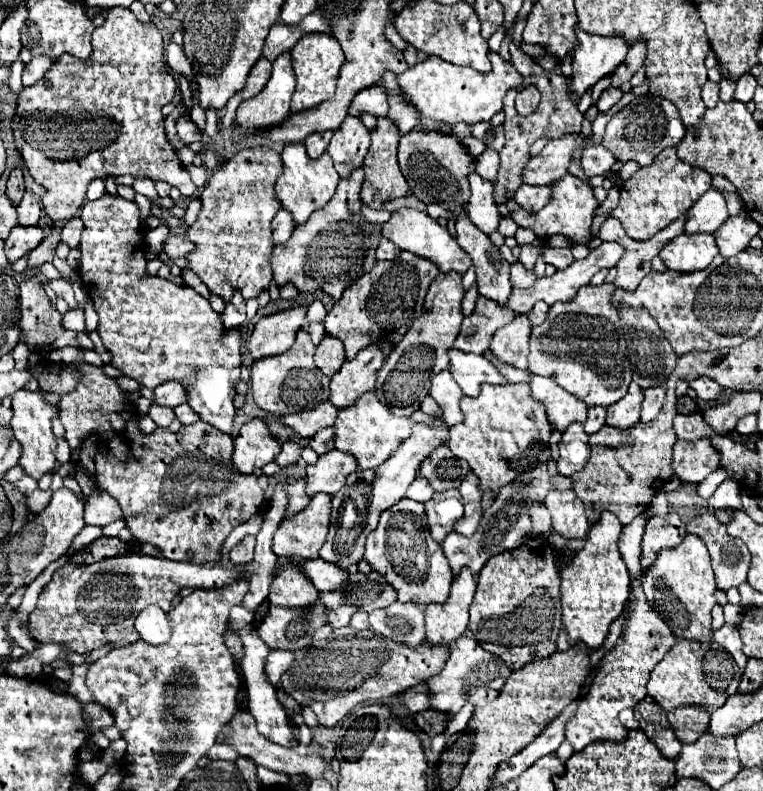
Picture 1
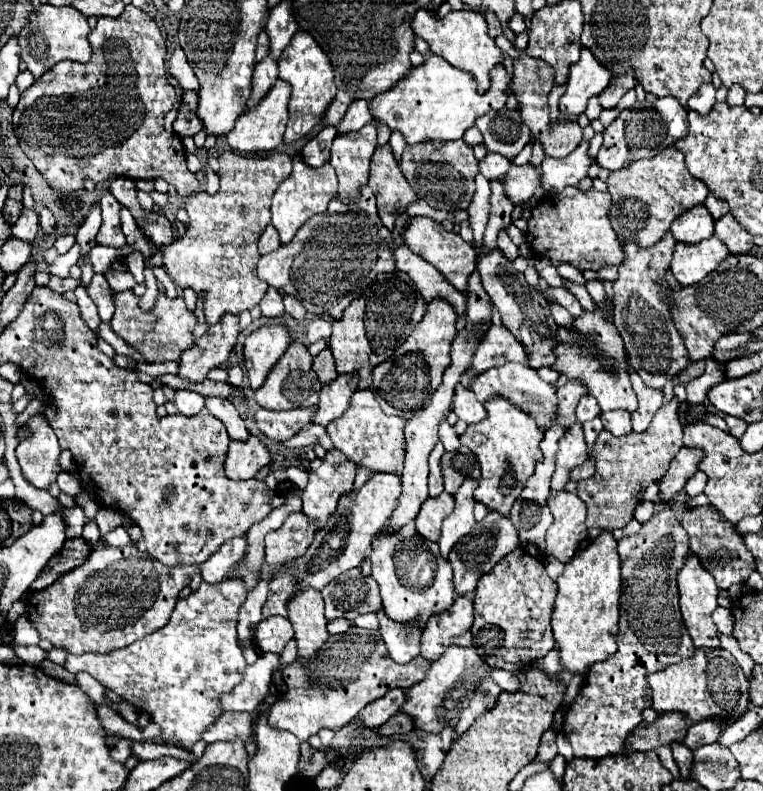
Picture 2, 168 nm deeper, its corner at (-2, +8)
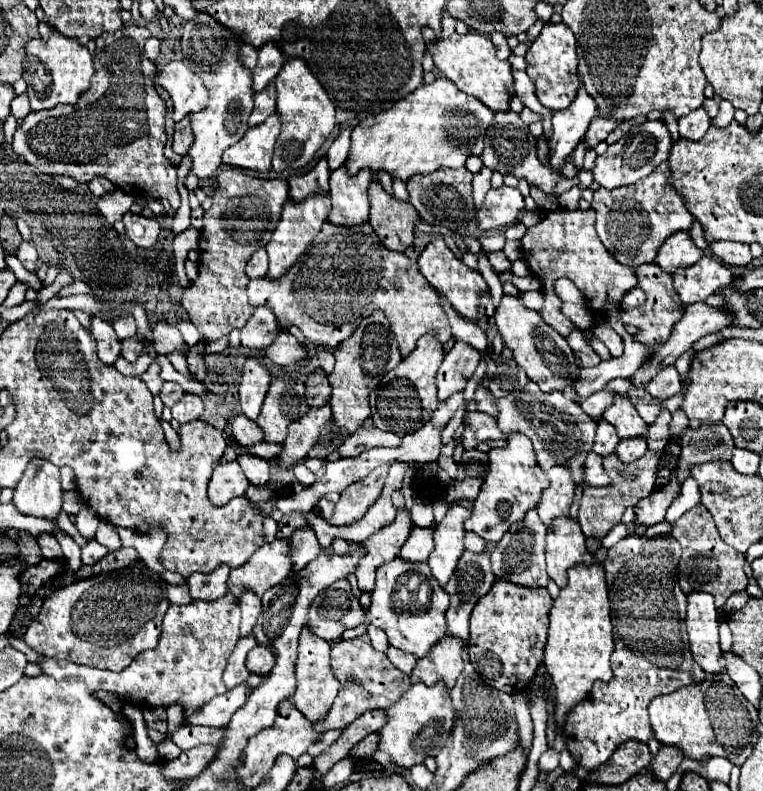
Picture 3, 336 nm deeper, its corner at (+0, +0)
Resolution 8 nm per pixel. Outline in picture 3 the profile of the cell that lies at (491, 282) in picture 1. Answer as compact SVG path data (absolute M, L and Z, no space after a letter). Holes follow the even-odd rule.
M504 296L494 318L504 344L514 354L514 360L518 362L520 368L524 368L528 378L536 382L542 392L564 390L564 388L570 388L572 382L576 382L576 378L580 376L580 366L568 342L564 342L564 338L554 328L544 324L538 312L524 308L518 296Z

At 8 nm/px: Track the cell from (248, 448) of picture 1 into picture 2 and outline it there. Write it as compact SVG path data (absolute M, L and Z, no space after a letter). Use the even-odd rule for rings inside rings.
M250 434L246 442L230 442L224 470L232 480L248 480L254 478L262 466L270 464L270 460L272 454L266 444L258 436Z

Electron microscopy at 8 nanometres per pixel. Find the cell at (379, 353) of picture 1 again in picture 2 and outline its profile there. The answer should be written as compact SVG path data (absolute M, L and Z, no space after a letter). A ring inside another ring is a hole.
M340 374L334 382L326 384L320 392L314 422L326 426L328 422L332 422L332 418L340 418L346 412L346 406L356 390L358 390L358 374Z

